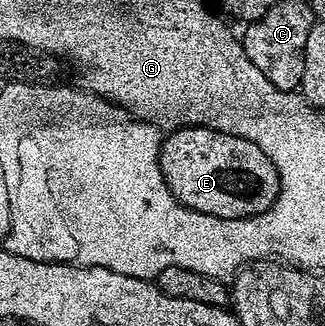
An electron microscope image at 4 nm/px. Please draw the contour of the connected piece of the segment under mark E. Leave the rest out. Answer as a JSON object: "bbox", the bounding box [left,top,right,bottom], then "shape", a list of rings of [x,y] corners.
{"bbox":[160,126,280,220],"shape":[[[180,126],[169,132],[172,133],[168,137],[165,135],[160,145],[160,169],[172,197],[184,208],[237,220],[262,214],[276,201],[280,193],[278,170],[274,170],[274,162],[270,162],[270,158],[266,158],[266,154],[258,150],[254,142],[246,142],[246,138],[238,138],[234,134],[222,134],[218,128]]]}

